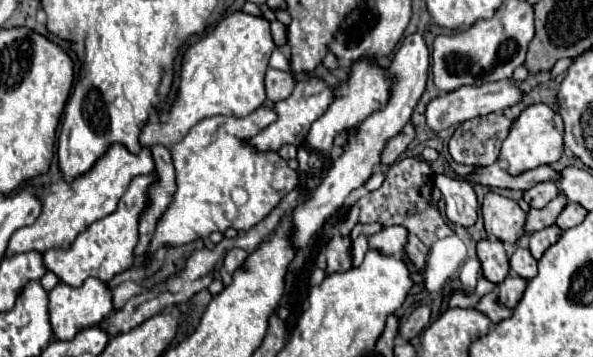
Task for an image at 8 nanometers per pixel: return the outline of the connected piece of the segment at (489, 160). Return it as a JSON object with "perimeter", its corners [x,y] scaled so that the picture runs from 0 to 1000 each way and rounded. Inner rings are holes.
{"perimeter":[[[826,319],[786,336],[759,387],[759,437],[786,465],[826,465],[840,448],[843,409],[863,359],[850,319]]]}

